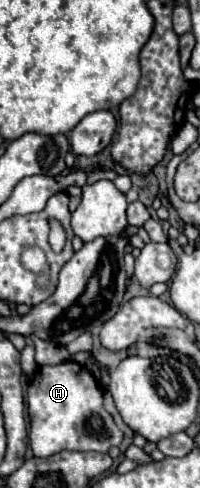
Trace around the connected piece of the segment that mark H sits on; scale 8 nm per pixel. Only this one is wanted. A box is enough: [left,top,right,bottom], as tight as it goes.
[26,362,122,458]

